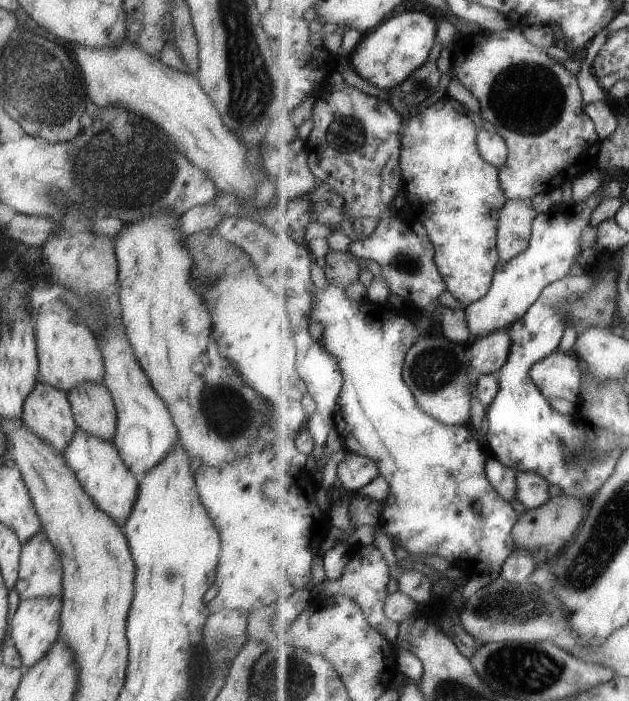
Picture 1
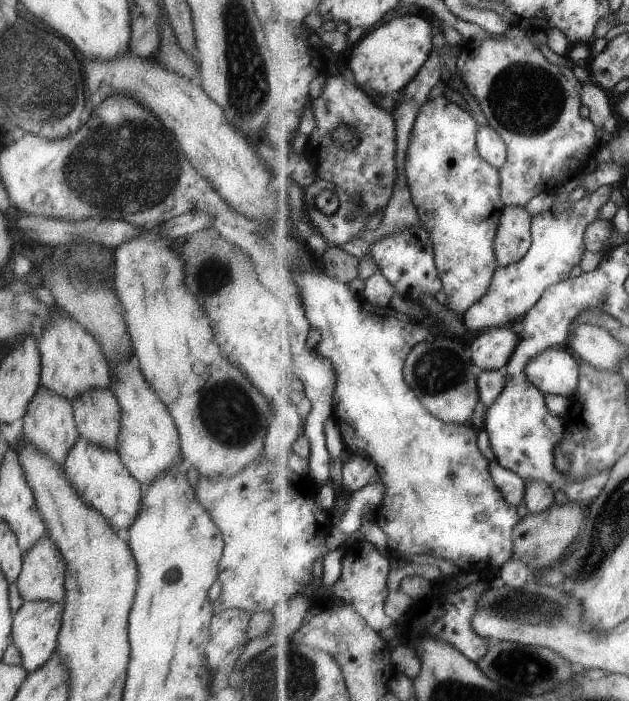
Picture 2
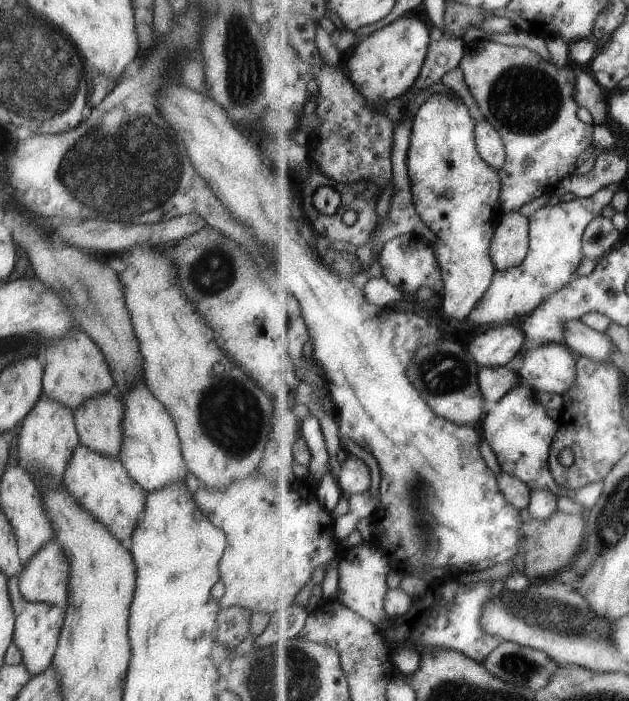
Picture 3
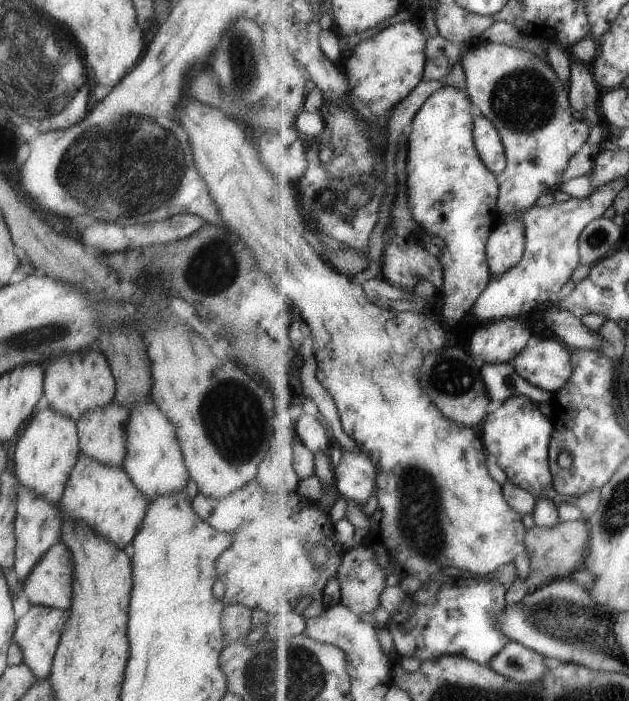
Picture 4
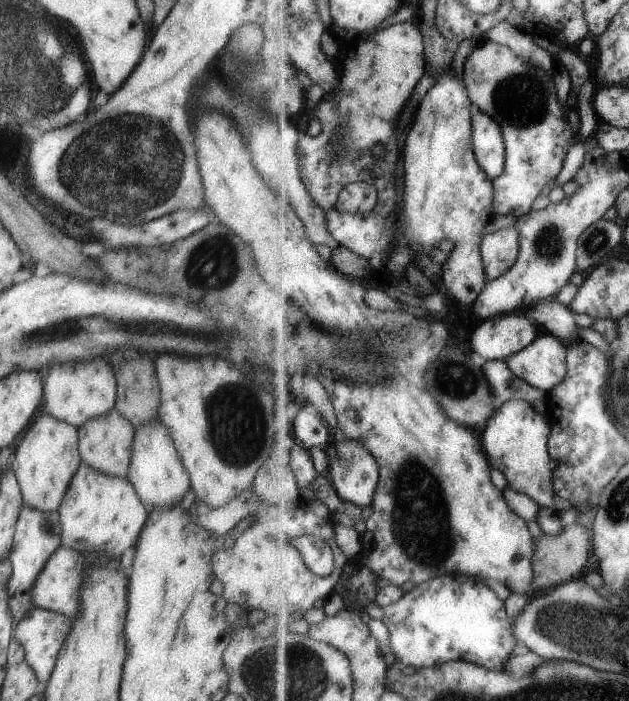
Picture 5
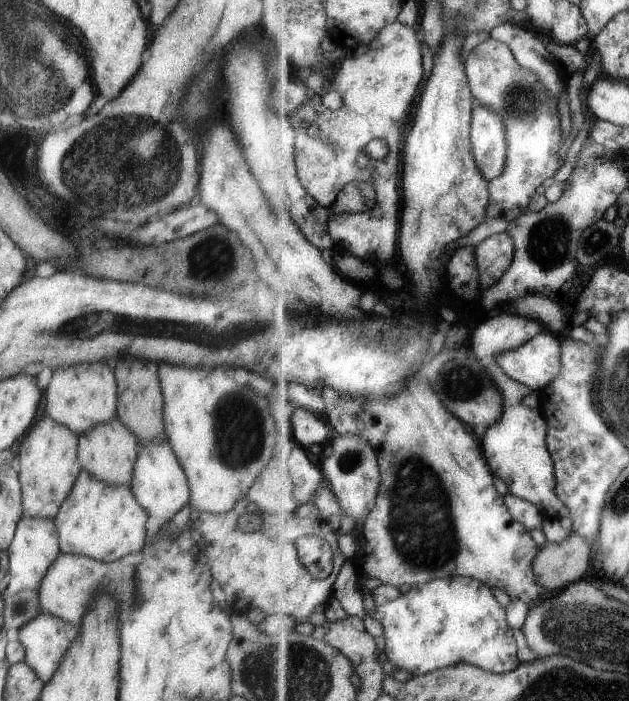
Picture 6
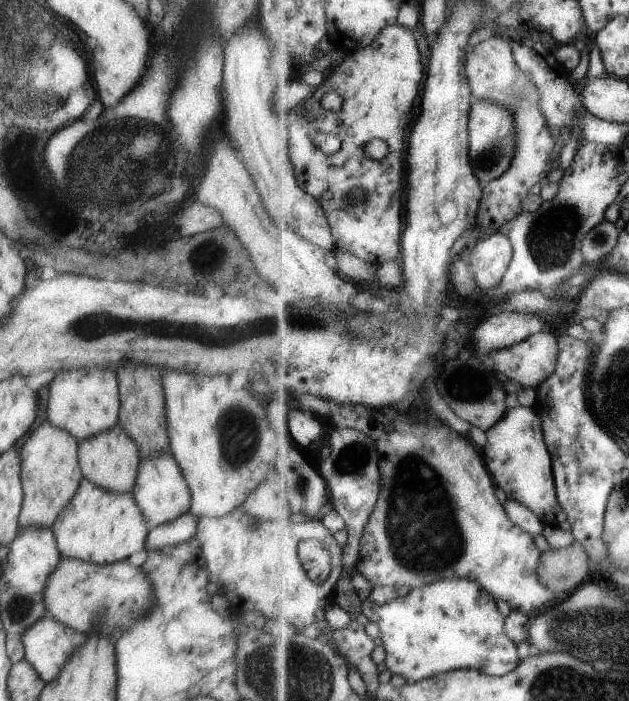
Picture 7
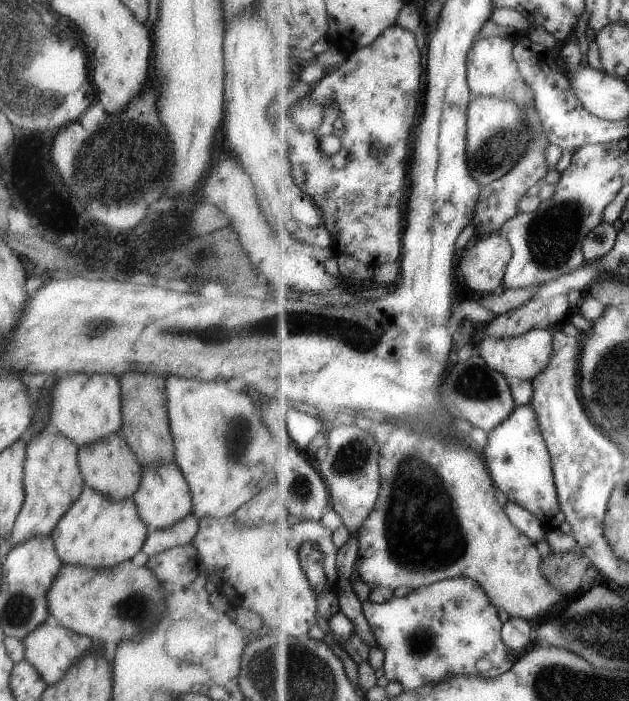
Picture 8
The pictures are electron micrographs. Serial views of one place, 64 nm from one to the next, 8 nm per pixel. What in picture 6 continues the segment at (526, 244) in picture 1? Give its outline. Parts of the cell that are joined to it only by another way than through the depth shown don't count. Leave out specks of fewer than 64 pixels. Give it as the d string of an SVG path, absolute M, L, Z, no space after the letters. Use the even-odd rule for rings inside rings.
M507 230L496 233L476 246L476 257L484 290L499 282L512 266L516 258L516 243Z

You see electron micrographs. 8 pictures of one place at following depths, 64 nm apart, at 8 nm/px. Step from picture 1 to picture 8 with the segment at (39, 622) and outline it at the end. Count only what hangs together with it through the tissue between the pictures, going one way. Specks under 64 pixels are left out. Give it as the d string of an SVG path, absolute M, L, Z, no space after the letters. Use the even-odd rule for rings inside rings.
M51 619L38 624L21 642L24 646L24 659L29 661L46 685L55 685L71 663L77 662L87 651L97 650L88 636L70 631Z

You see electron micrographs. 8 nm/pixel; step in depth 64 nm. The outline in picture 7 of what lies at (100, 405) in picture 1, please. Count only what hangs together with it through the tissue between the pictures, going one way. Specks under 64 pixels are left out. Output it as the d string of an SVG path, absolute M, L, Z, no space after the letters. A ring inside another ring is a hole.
M119 424L113 425L105 431L99 431L80 440L77 445L76 457L82 476L98 487L111 492L130 492L133 486L137 465L140 461L138 446Z

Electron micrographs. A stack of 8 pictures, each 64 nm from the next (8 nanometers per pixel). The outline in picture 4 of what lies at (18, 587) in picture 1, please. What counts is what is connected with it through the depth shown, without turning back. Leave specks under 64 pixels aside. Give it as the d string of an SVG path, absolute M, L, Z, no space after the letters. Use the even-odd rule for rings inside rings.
M61 542L53 543L34 564L28 577L22 582L21 596L24 596L30 605L41 605L59 610L68 610L72 595L73 563L70 552Z

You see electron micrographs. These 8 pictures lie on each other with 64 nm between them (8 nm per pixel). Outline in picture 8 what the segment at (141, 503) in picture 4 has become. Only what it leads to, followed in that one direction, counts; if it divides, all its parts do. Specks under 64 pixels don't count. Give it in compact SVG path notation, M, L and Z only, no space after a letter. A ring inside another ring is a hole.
M84 484L73 504L55 523L50 537L62 563L98 569L130 560L142 550L147 533L131 497L116 501Z

